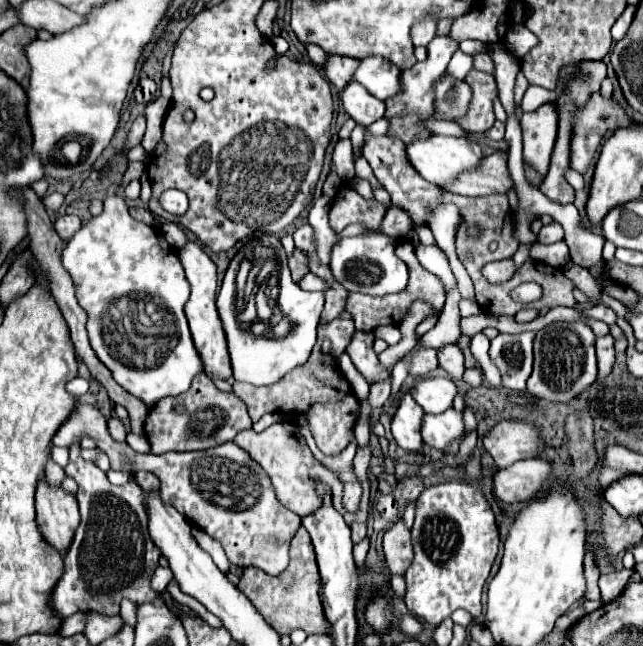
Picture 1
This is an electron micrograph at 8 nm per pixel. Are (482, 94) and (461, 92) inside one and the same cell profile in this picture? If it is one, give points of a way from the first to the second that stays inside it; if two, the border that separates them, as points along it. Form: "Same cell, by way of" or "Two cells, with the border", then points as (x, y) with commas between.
Two cells, with the border (455, 121), (456, 118), (461, 118), (462, 116), (466, 115), (466, 112), (468, 111), (468, 106), (470, 105), (472, 99), (471, 86), (465, 80)

